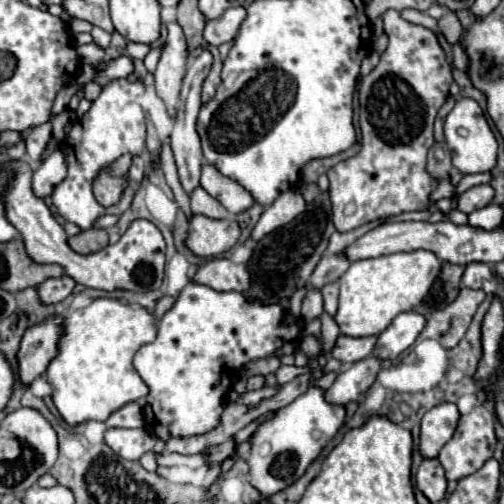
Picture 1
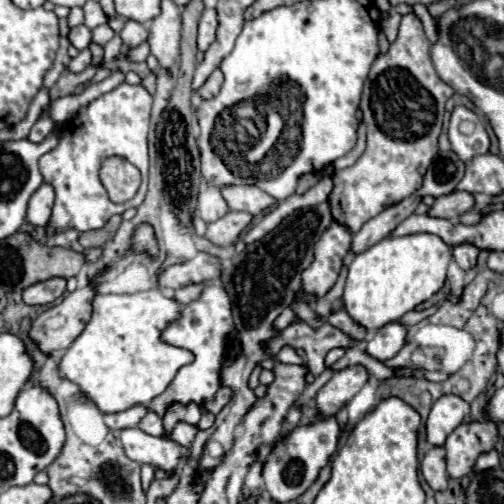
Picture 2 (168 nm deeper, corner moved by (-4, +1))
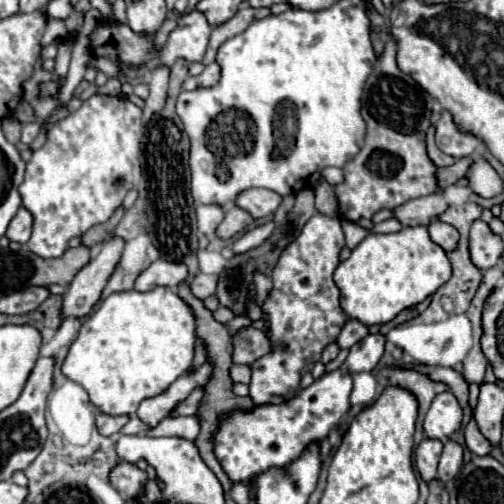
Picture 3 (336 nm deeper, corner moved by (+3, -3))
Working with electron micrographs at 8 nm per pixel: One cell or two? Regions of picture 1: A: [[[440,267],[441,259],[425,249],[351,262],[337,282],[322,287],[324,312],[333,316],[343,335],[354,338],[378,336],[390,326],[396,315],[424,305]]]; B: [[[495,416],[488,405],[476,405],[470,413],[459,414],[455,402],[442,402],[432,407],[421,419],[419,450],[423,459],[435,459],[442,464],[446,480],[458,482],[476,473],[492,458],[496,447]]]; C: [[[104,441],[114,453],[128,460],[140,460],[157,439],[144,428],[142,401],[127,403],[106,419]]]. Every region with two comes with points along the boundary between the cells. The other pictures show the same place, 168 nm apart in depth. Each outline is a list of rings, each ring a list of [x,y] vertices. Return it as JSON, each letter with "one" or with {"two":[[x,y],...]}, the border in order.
{"A":{"two":[[337,281],[338,301],[333,316]]},"B":{"two":[[461,415],[451,437],[439,450],[438,457]]},"C":{"two":[[107,428],[125,427],[143,428]]}}

